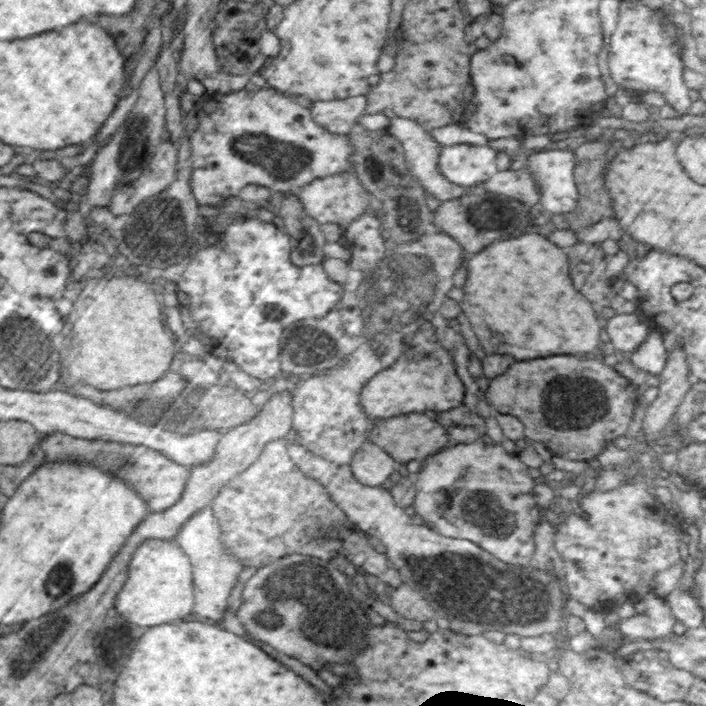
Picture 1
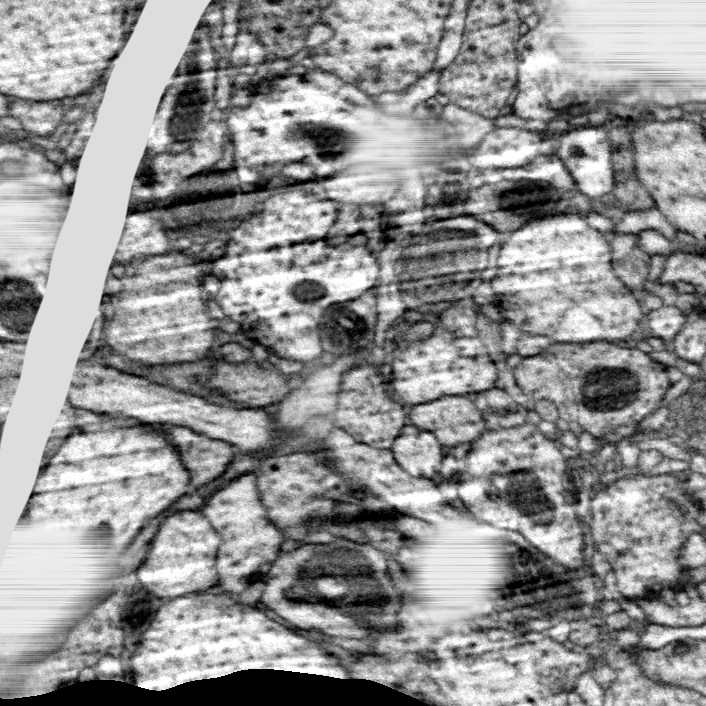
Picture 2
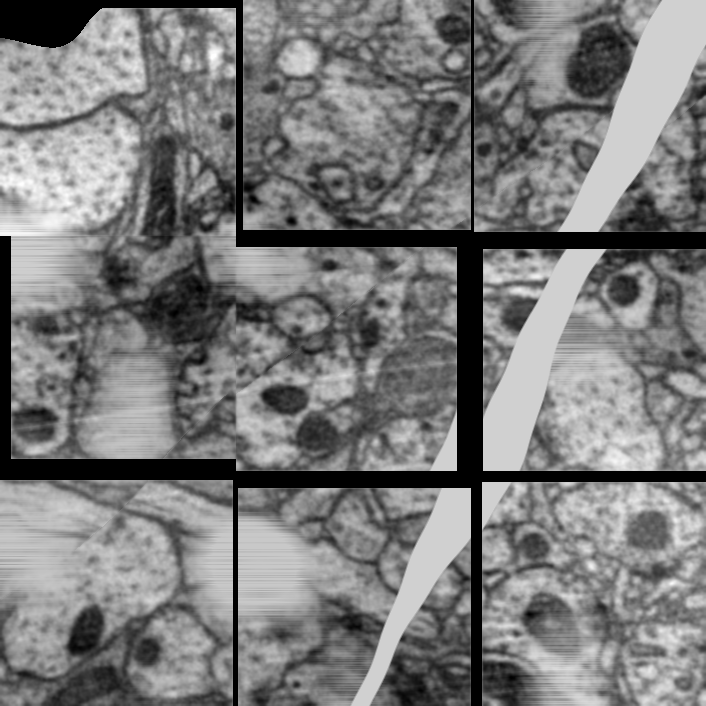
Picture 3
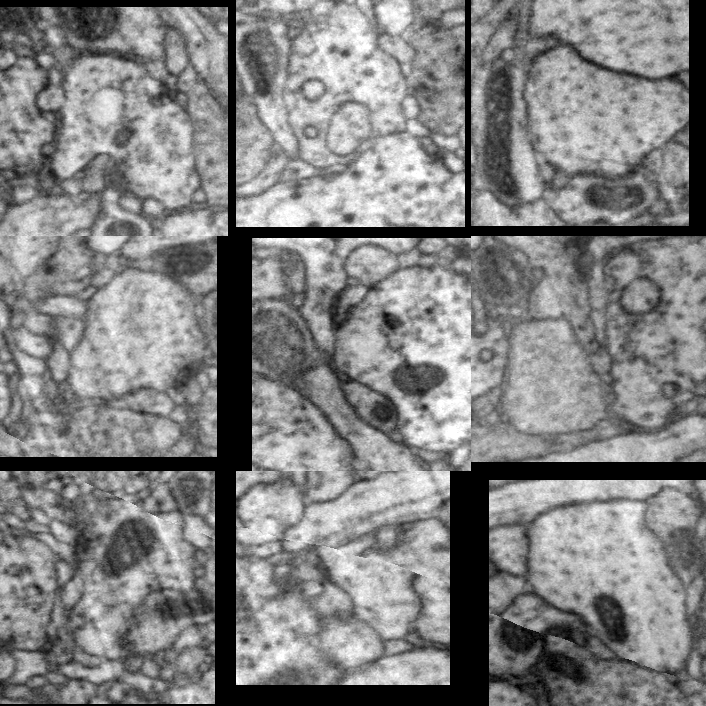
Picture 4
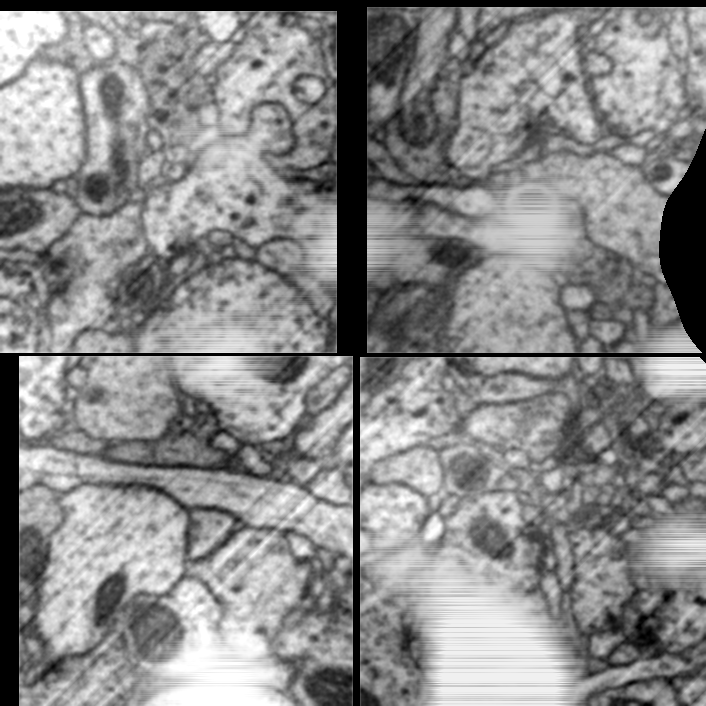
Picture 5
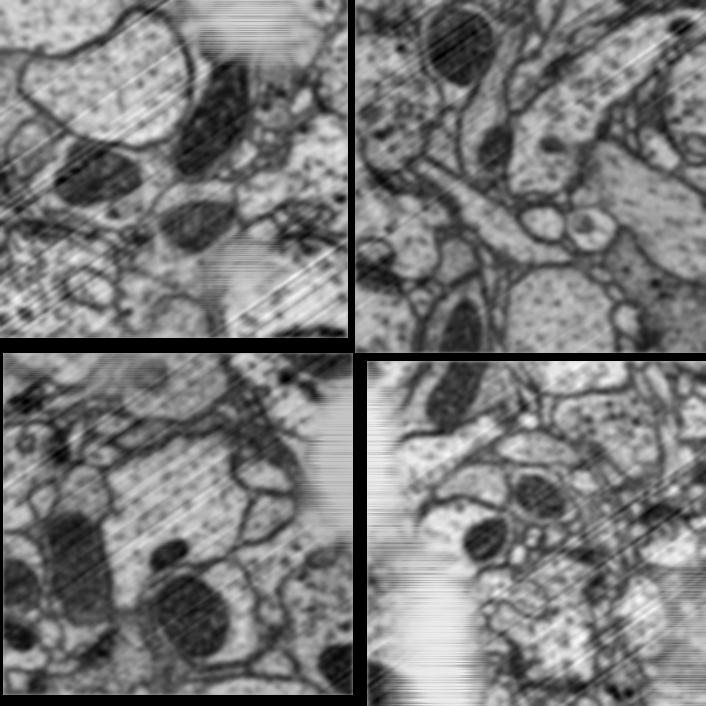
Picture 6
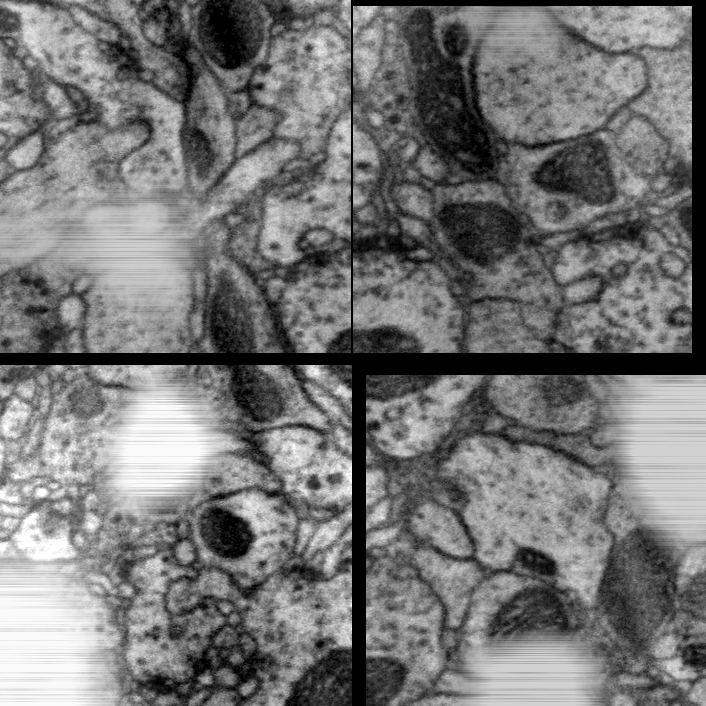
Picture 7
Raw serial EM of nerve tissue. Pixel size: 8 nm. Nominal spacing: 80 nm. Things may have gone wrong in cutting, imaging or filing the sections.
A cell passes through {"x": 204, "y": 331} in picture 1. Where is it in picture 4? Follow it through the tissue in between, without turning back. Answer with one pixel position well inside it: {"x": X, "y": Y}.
{"x": 439, "y": 370}

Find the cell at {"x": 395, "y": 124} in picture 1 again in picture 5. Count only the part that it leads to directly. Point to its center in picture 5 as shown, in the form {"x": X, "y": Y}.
{"x": 374, "y": 151}

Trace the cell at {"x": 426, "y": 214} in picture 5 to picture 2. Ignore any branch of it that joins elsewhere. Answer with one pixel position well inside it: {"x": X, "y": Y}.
{"x": 551, "y": 168}

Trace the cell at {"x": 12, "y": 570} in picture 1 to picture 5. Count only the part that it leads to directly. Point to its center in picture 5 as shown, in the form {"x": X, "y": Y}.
{"x": 116, "y": 543}

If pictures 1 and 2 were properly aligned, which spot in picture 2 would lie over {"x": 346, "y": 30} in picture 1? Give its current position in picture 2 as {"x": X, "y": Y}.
{"x": 409, "y": 19}

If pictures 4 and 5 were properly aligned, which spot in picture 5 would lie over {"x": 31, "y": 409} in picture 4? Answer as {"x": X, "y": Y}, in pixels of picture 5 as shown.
{"x": 619, "y": 389}

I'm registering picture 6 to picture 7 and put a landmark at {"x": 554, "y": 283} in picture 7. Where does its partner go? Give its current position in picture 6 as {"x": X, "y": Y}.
{"x": 122, "y": 282}

